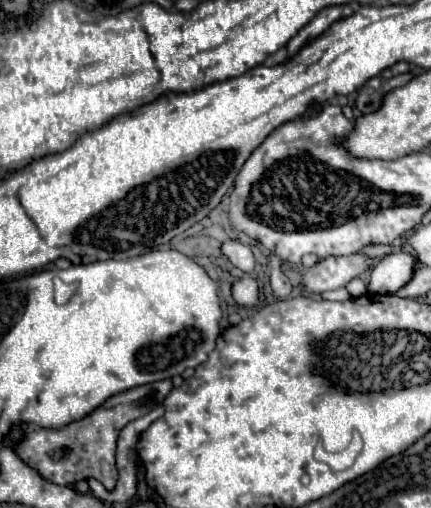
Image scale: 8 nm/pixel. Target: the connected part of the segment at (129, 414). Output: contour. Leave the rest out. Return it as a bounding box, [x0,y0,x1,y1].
[16,380,172,490]

